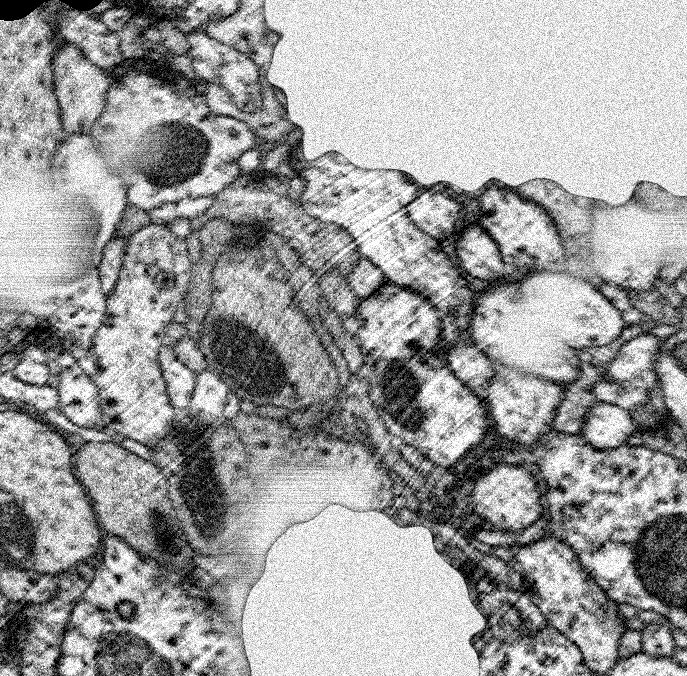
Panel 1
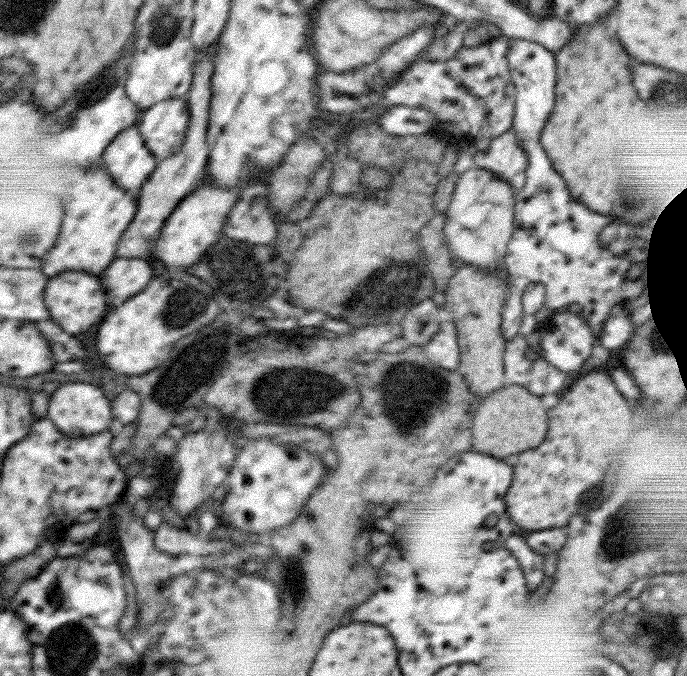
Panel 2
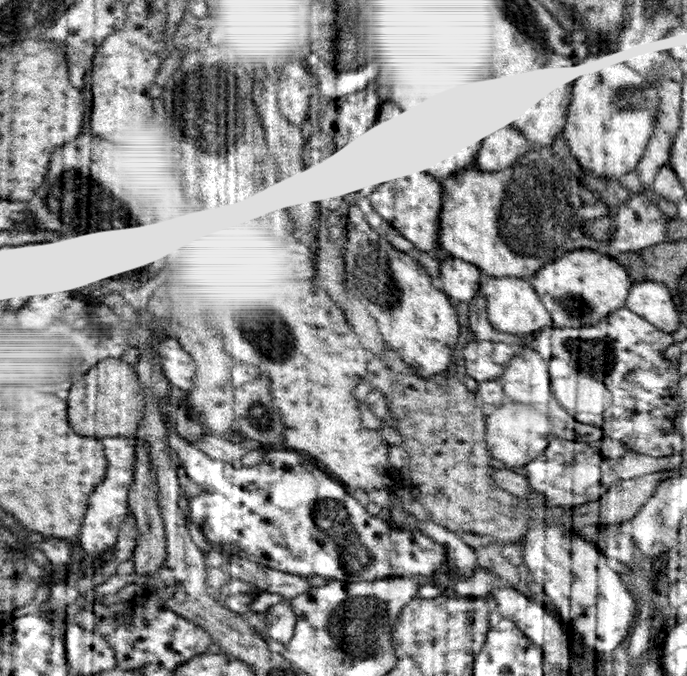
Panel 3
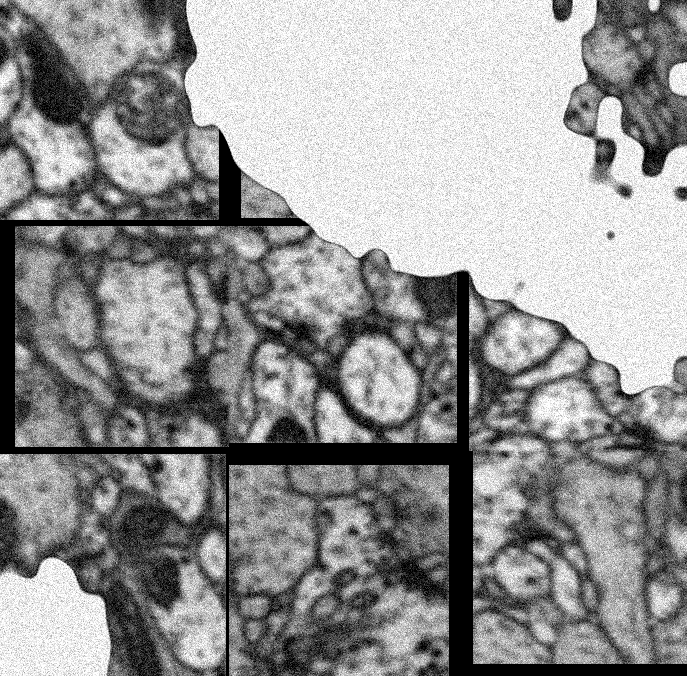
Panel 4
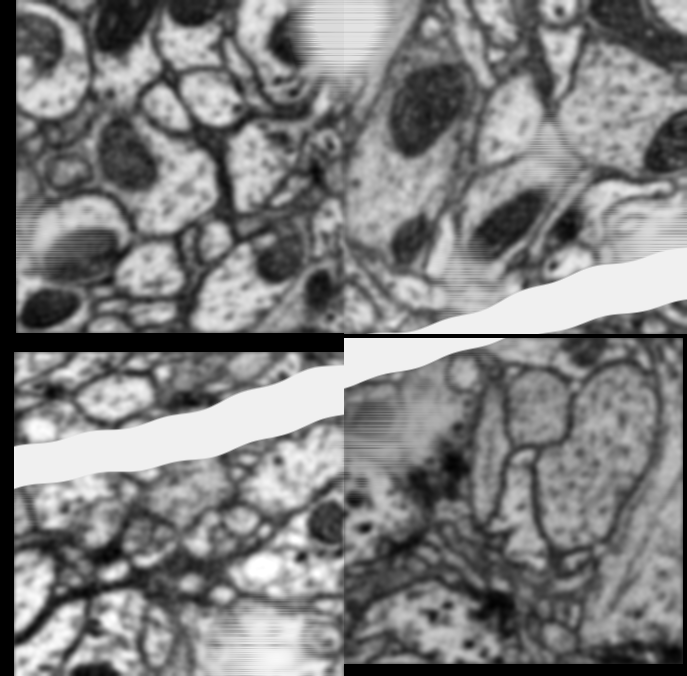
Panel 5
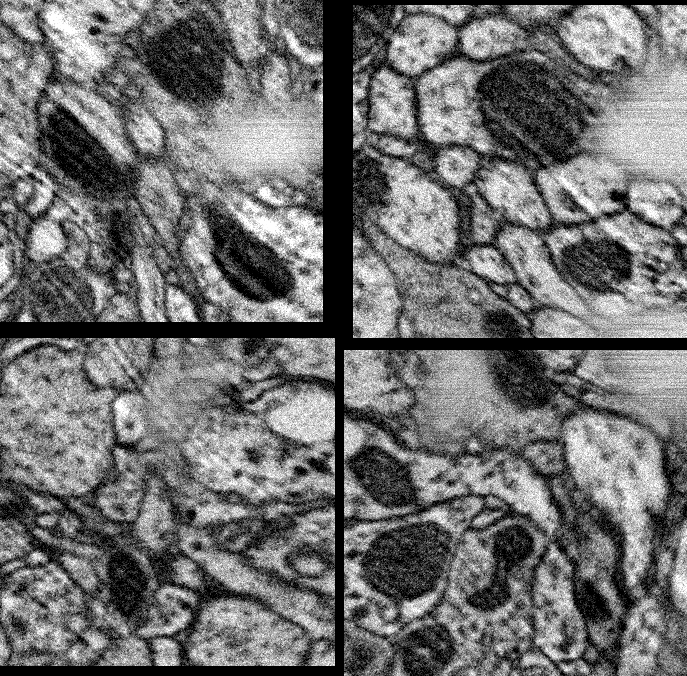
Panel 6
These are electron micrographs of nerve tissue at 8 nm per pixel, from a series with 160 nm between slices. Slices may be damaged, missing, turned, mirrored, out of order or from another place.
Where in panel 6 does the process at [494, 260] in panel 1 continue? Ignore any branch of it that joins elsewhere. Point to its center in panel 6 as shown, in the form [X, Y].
[488, 37]

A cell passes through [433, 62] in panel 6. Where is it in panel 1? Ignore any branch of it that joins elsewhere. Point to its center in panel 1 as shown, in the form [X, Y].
[435, 211]

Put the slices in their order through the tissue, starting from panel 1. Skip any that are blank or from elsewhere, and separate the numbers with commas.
1, 2, 4, 5, 3, 6

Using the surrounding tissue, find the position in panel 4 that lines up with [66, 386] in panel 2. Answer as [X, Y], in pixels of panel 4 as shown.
[528, 449]

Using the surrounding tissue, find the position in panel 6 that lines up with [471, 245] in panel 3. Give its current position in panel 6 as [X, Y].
[465, 145]

